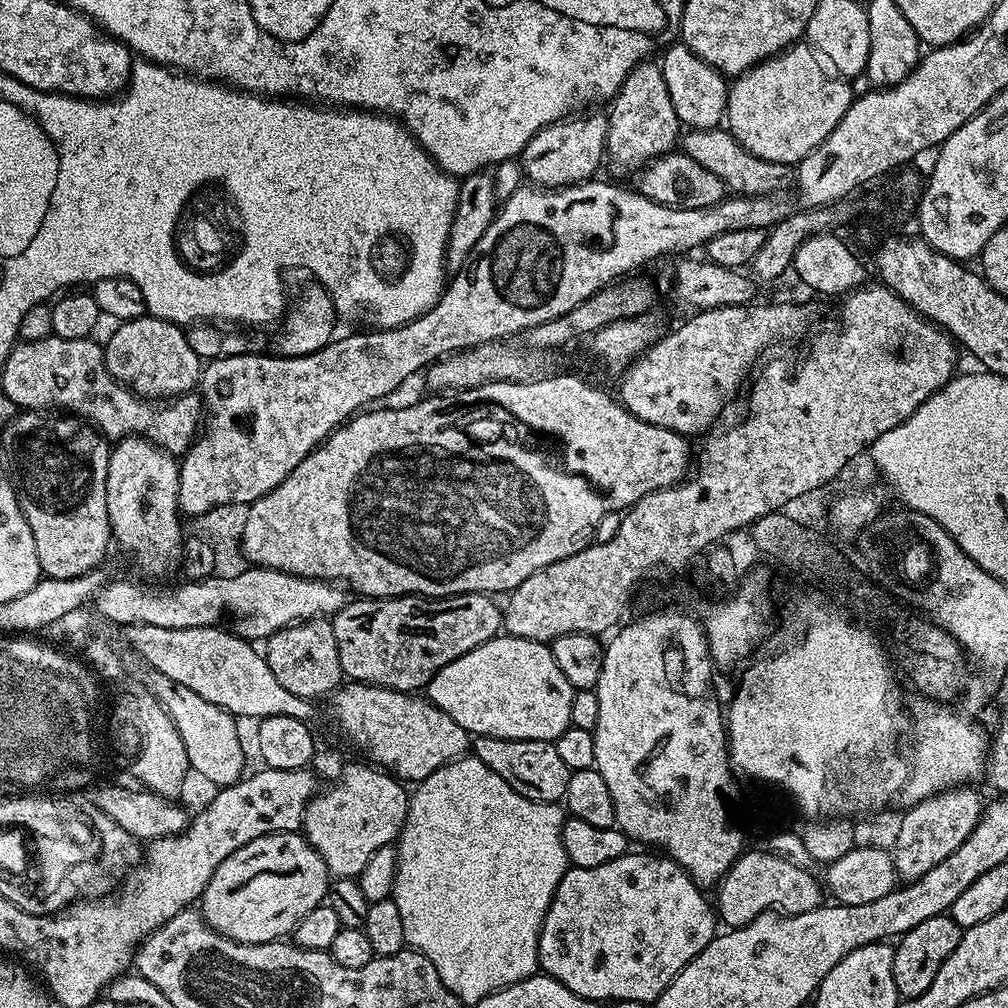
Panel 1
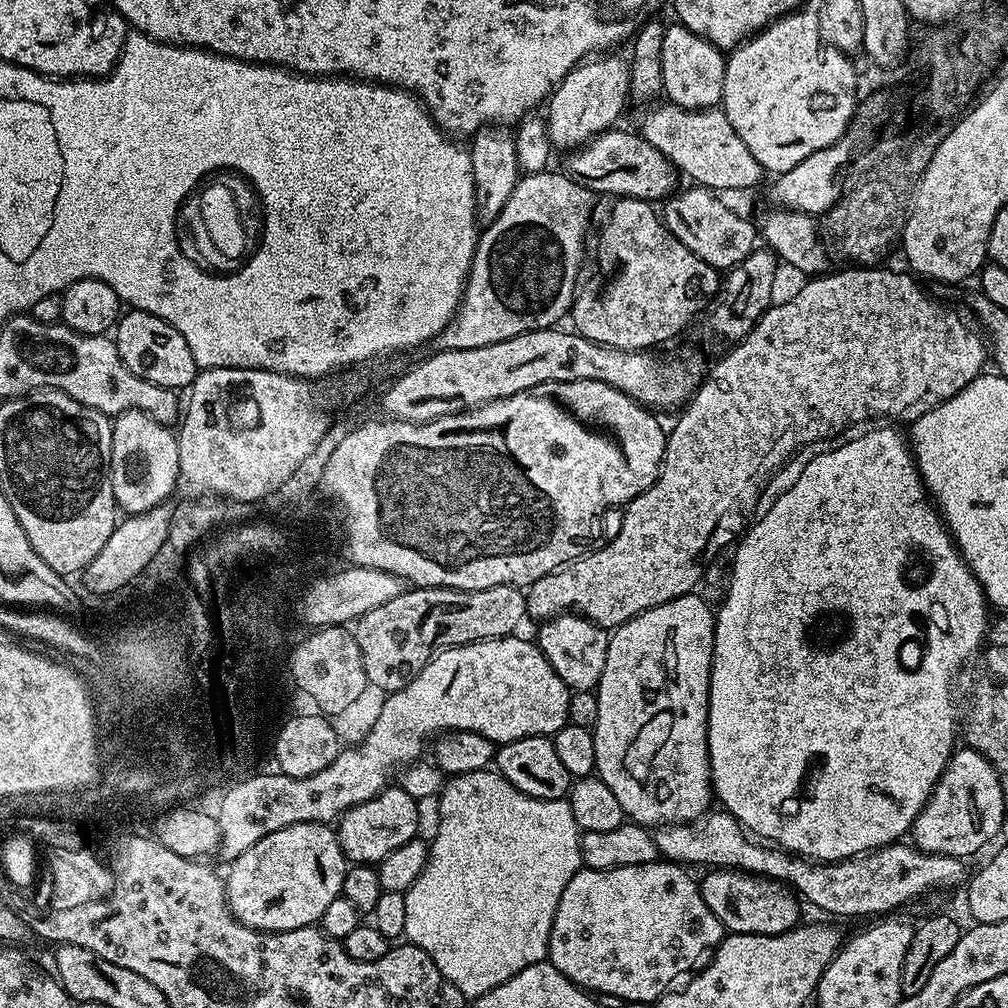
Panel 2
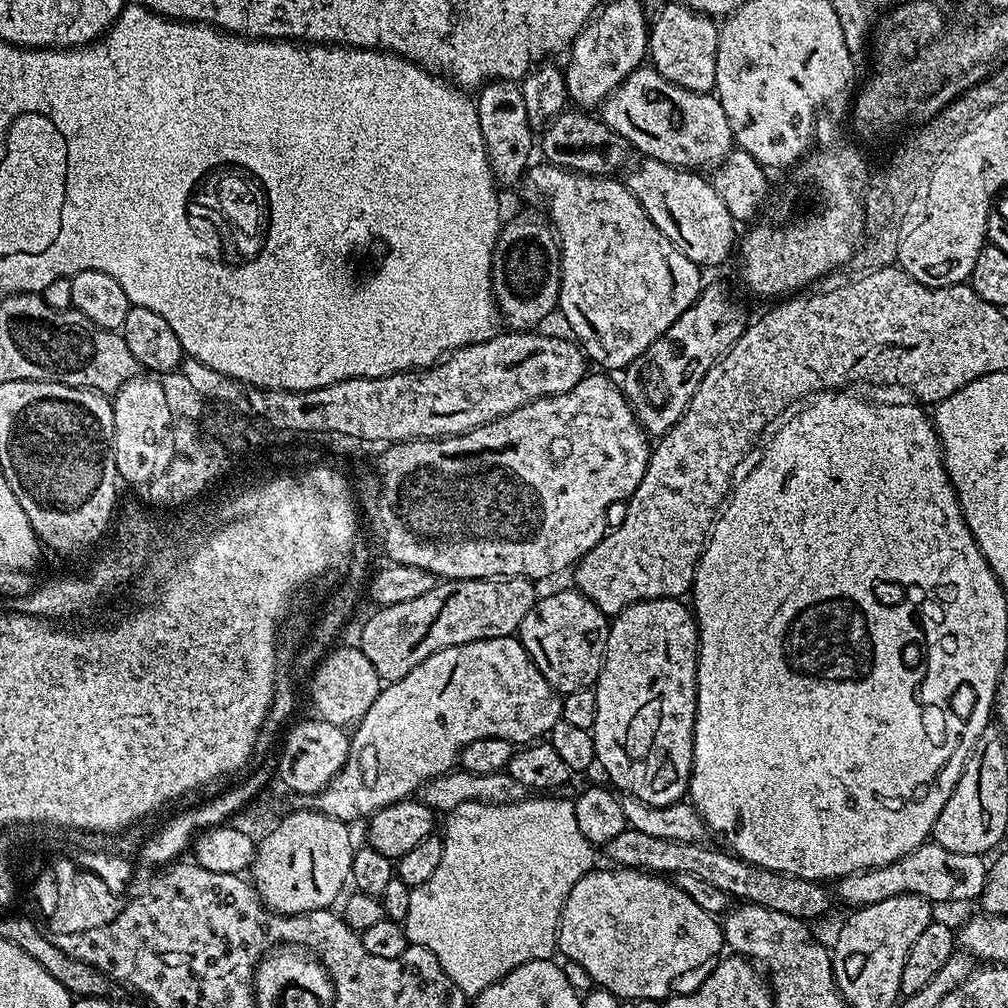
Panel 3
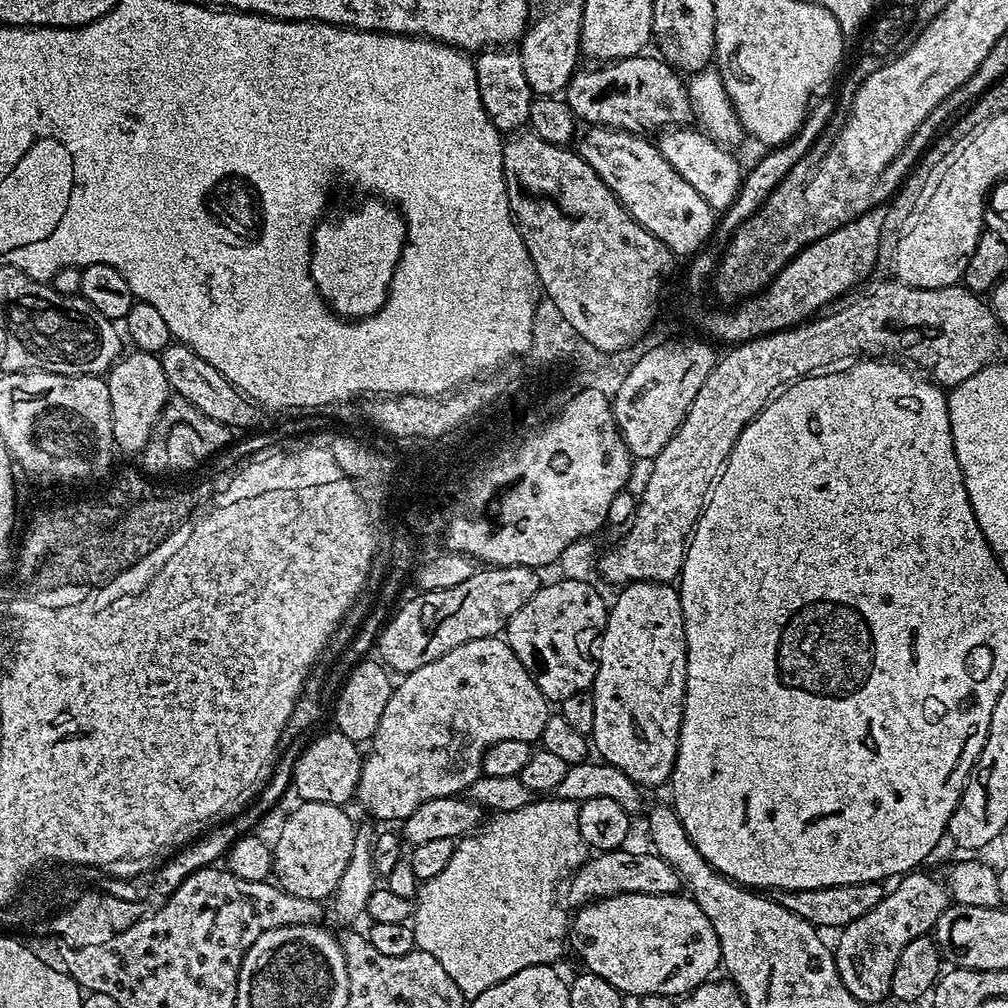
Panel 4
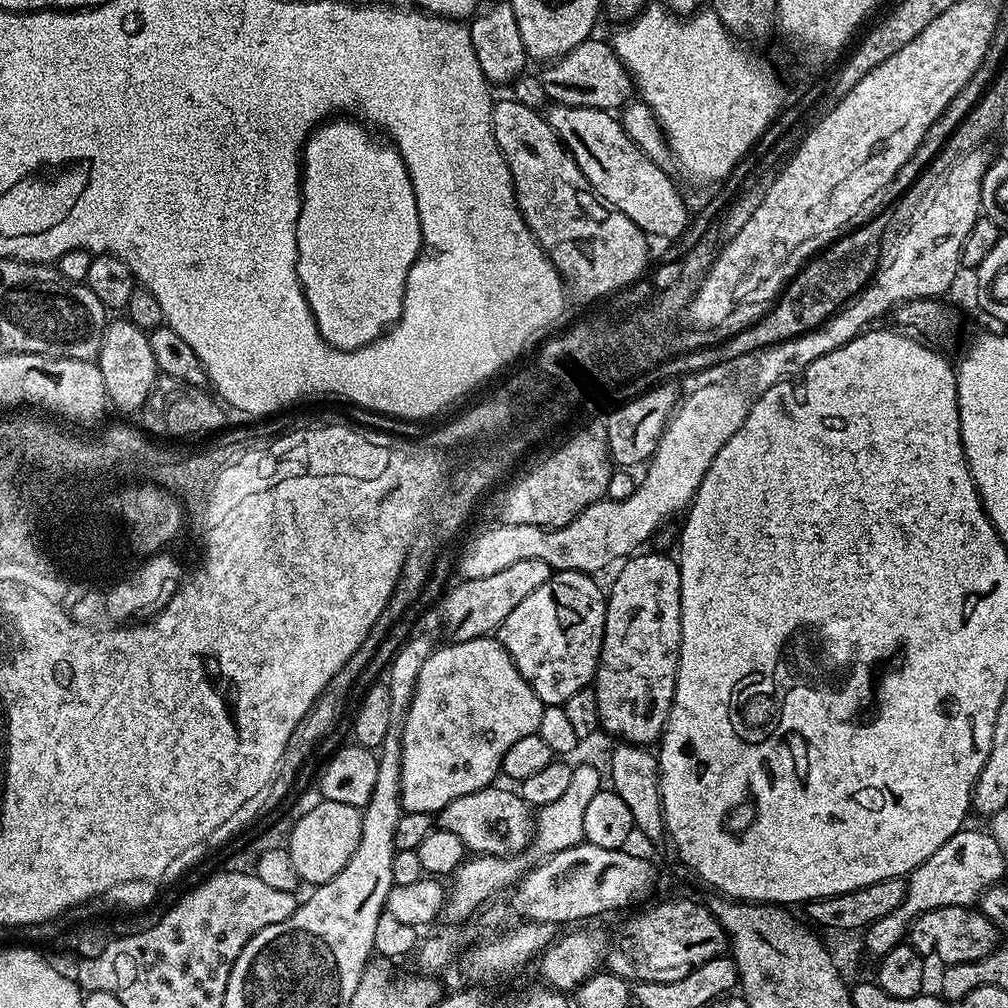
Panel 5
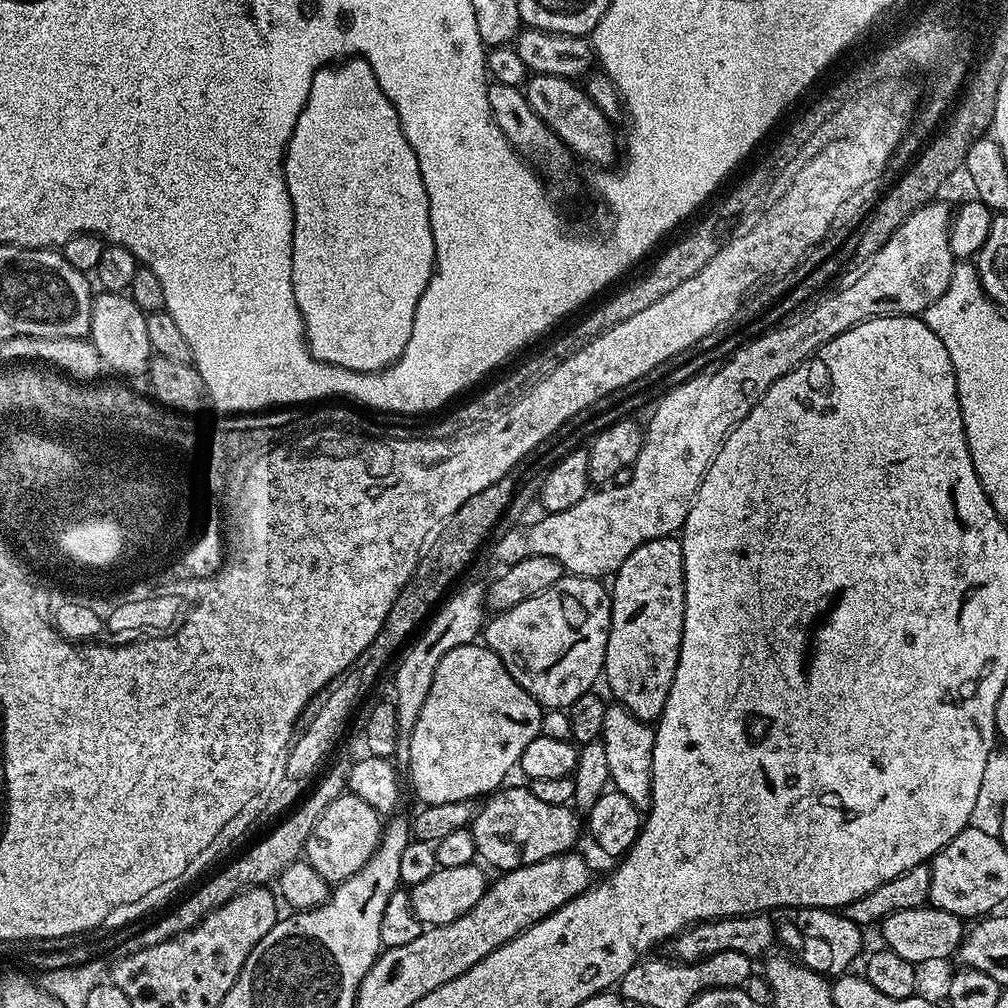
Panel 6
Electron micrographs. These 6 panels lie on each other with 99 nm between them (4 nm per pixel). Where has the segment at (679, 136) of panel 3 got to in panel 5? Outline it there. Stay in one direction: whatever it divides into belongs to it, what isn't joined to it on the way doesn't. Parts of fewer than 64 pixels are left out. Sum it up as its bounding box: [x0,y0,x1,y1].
[538,39,634,112]

